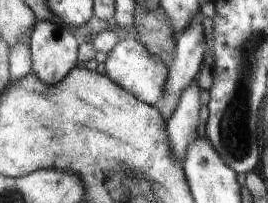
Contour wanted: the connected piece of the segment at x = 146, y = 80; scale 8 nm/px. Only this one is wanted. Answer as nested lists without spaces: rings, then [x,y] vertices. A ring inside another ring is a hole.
[[[129,36],[119,40],[114,49],[108,53],[105,61],[105,74],[122,86],[127,92],[134,94],[148,105],[157,105],[164,95],[164,85],[169,73],[168,67],[154,55],[138,39]]]

